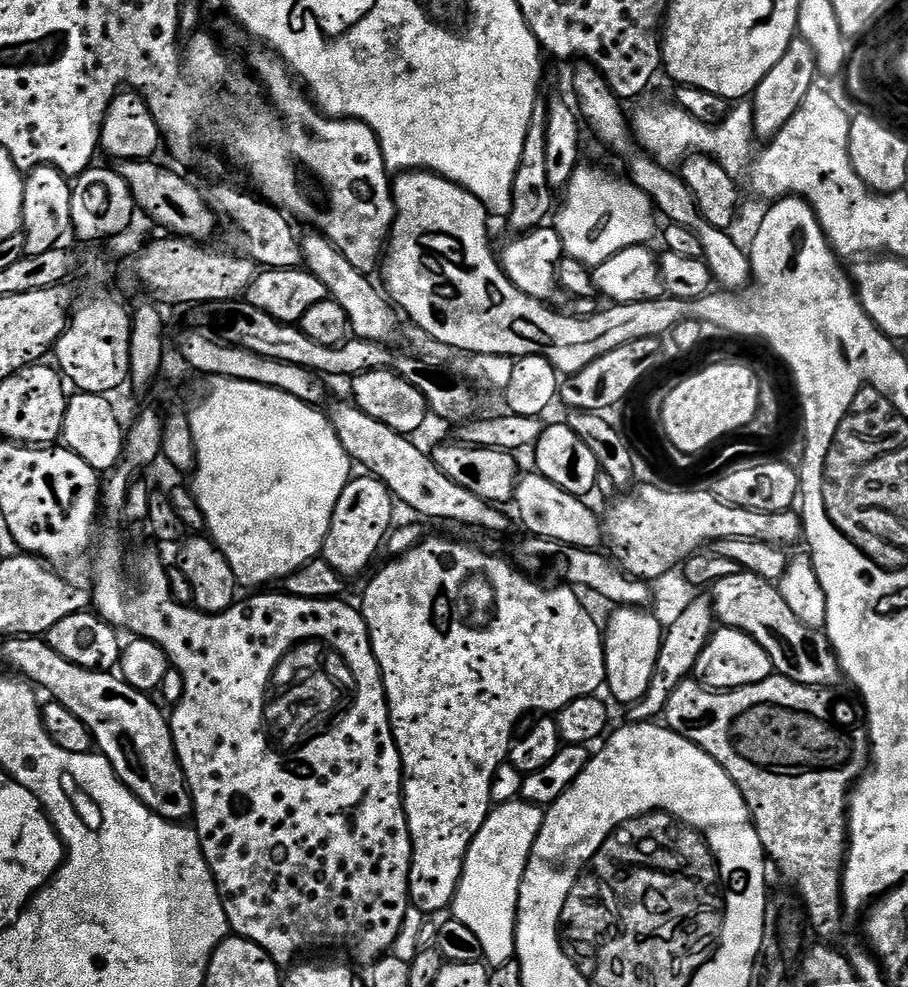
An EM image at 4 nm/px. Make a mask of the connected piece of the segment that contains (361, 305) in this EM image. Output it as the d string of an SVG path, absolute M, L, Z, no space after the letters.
M312 230L309 233L308 237L304 236L300 240L303 267L314 273L318 282L322 282L322 286L326 286L333 302L342 306L342 310L346 310L351 335L361 340L391 341L391 336L396 332L398 312L390 303L387 295L379 287L376 289L368 281L371 279L365 273L354 270L354 266L350 266L350 261L346 259L346 254L339 252L321 232Z

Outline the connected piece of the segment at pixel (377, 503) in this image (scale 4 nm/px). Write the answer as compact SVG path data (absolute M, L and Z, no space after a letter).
M371 474L360 475L349 480L348 485L342 490L342 498L338 498L338 506L334 506L334 518L330 522L330 530L326 534L326 542L322 553L322 559L330 562L330 566L334 566L334 570L345 578L356 576L359 572L364 572L371 566L376 551L379 548L381 551L382 545L394 524L394 521L392 521L392 504L394 505L392 493L375 476Z

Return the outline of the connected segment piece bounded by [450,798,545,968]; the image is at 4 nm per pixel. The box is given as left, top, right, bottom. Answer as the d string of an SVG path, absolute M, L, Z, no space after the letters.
M522 799L511 800L505 804L495 805L489 811L486 822L482 822L482 830L470 842L470 850L464 859L464 869L456 887L456 896L450 905L451 915L462 926L466 926L478 937L482 945L482 954L492 968L506 966L506 962L514 959L516 954L516 911L522 878L526 874L526 866L530 862L530 854L534 850L534 842L538 838L538 830L542 830L545 809L539 804L531 804Z

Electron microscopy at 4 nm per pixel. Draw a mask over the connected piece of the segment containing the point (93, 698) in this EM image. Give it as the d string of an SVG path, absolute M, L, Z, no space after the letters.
M13 636L5 639L3 644L4 660L10 667L17 668L21 672L17 673L25 681L35 685L37 689L45 688L49 692L47 695L62 706L66 706L66 710L70 710L70 714L82 718L82 722L90 730L99 755L108 759L110 766L114 766L120 781L150 811L162 818L177 822L187 821L193 815L192 795L172 741L172 725L166 712L163 712L165 709L149 693L134 690L123 678L112 672L91 672L88 668L74 666L70 662L66 662L66 658L62 658L62 654L58 654L48 645L47 639L39 636Z

